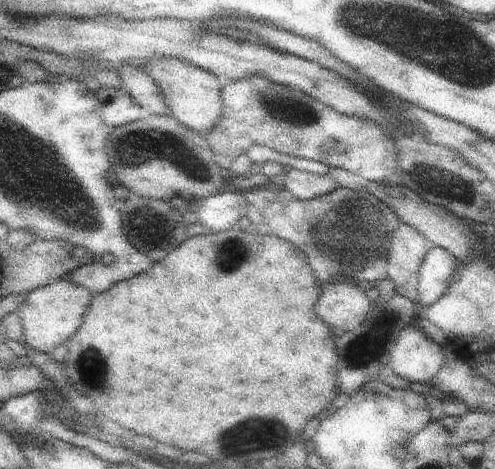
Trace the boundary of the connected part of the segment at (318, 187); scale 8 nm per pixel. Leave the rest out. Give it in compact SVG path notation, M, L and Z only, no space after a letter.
M287 168L281 182L287 191L303 201L324 196L338 187L334 179L328 174L319 175L294 168Z

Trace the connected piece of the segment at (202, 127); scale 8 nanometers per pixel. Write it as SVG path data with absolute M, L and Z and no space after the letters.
M155 57L148 60L150 62L144 66L144 70L148 71L160 87L170 114L205 138L216 128L223 115L222 79L177 58Z

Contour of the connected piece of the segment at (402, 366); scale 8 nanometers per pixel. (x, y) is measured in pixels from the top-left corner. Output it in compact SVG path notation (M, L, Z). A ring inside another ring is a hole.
M416 323L406 325L400 331L389 365L409 383L430 385L448 357L441 345L422 331Z

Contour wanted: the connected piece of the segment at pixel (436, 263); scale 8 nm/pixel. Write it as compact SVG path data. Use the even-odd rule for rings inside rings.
M433 246L425 254L419 272L419 306L428 308L438 302L454 282L457 258L448 249Z

